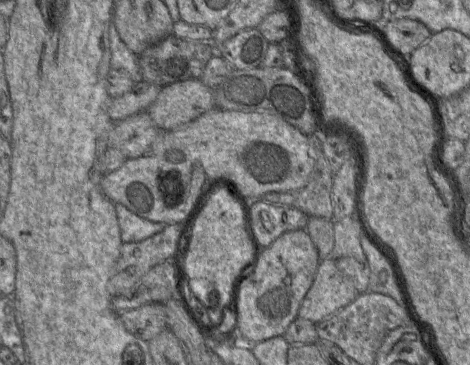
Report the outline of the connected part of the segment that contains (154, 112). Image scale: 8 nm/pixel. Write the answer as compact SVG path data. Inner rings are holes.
M188 79L162 87L146 111L160 131L171 131L214 108L213 90L200 79Z

